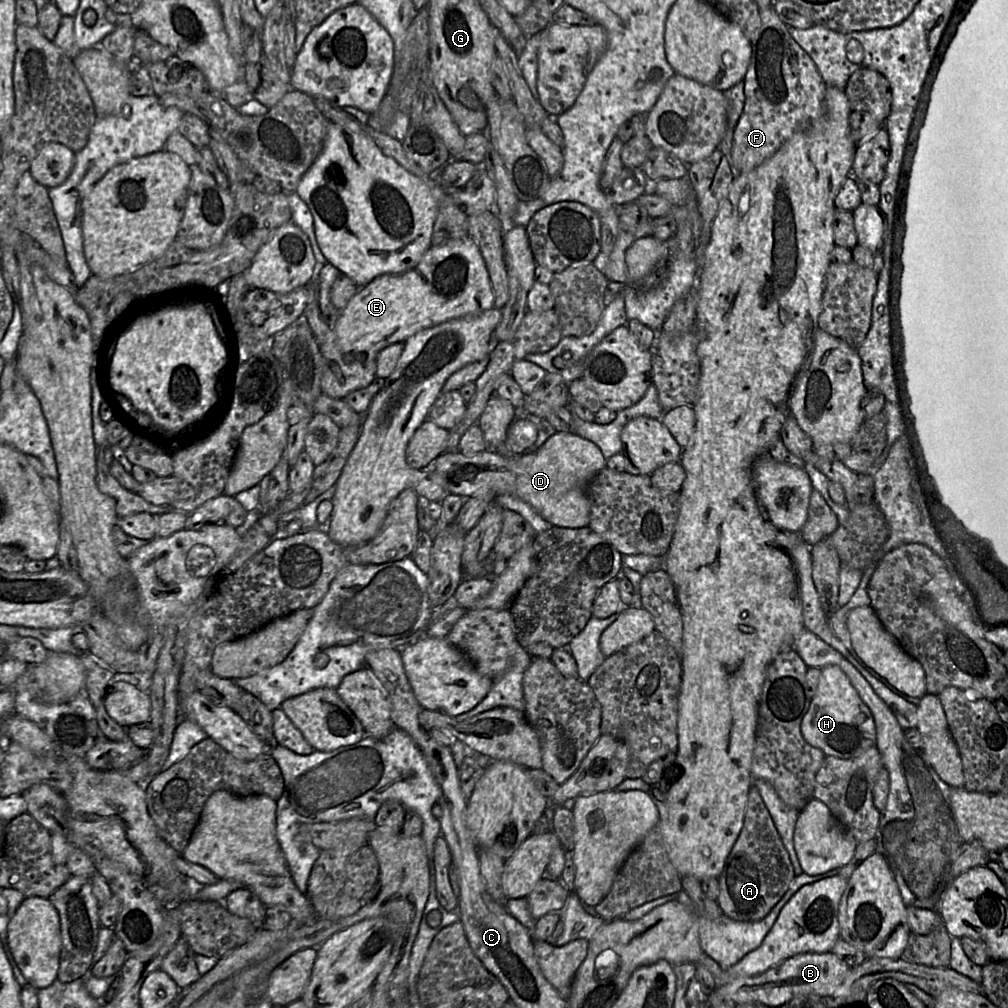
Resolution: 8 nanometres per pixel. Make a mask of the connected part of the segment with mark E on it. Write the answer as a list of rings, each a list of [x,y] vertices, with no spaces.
[[[470,236],[460,239],[450,240],[443,245],[431,246],[414,268],[402,274],[380,275],[374,278],[371,282],[367,283],[366,285],[359,287],[356,294],[348,302],[347,306],[341,312],[339,312],[339,317],[337,318],[333,329],[330,328],[329,336],[327,337],[325,343],[320,346],[320,352],[326,361],[325,370],[321,379],[321,389],[323,394],[326,394],[335,399],[343,399],[352,391],[368,386],[376,377],[375,372],[376,372],[377,354],[379,353],[380,350],[382,350],[386,346],[397,342],[404,343],[409,337],[415,335],[416,333],[422,330],[440,325],[452,319],[461,318],[468,314],[489,310],[493,308],[493,306],[494,306],[494,292],[490,282],[489,274],[478,246]]]

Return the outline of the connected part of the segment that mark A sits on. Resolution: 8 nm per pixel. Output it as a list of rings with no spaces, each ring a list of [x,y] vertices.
[[[751,785],[741,832],[718,876],[717,903],[733,920],[758,921],[764,918],[787,891],[795,877],[789,854],[755,785]]]

